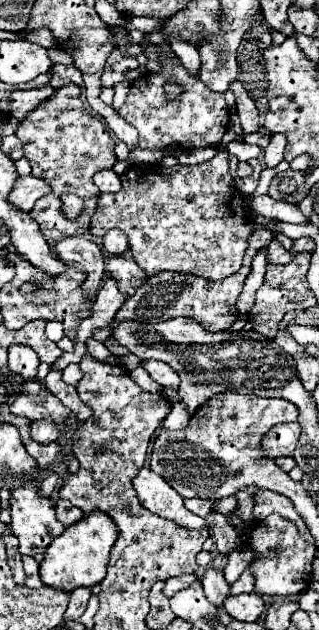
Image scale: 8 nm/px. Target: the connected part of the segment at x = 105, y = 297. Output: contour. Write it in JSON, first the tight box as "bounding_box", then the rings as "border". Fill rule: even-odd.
{"bounding_box":[51,278,127,370],"border":[[[109,278],[103,288],[97,294],[95,306],[93,306],[93,314],[83,320],[77,328],[77,342],[75,342],[75,352],[73,354],[63,354],[63,358],[58,358],[51,366],[51,370],[64,370],[65,366],[69,366],[71,362],[81,362],[81,356],[85,356],[87,348],[85,348],[85,340],[93,336],[93,332],[97,328],[105,328],[113,322],[117,310],[121,308],[121,304],[127,300],[127,294],[121,294],[115,280]]]}

